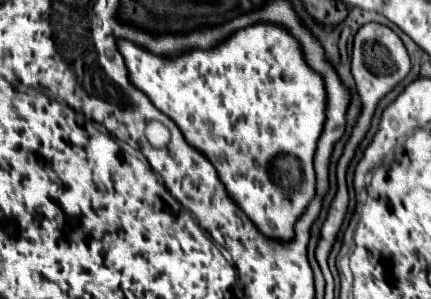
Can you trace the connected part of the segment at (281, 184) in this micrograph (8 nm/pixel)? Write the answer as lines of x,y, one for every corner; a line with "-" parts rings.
258,23
236,31
216,49
194,49
180,57
156,57
146,49
118,41
118,49
126,61
130,81
142,89
150,101
168,117
174,113
174,121
180,121
180,131
186,141
212,161
220,181
226,185
230,197
244,209
254,225
266,235
288,241
294,237
294,223
302,215
304,207
314,197
314,165
312,157
316,141
324,127
324,81
312,71
300,51
300,43
292,35
272,23

